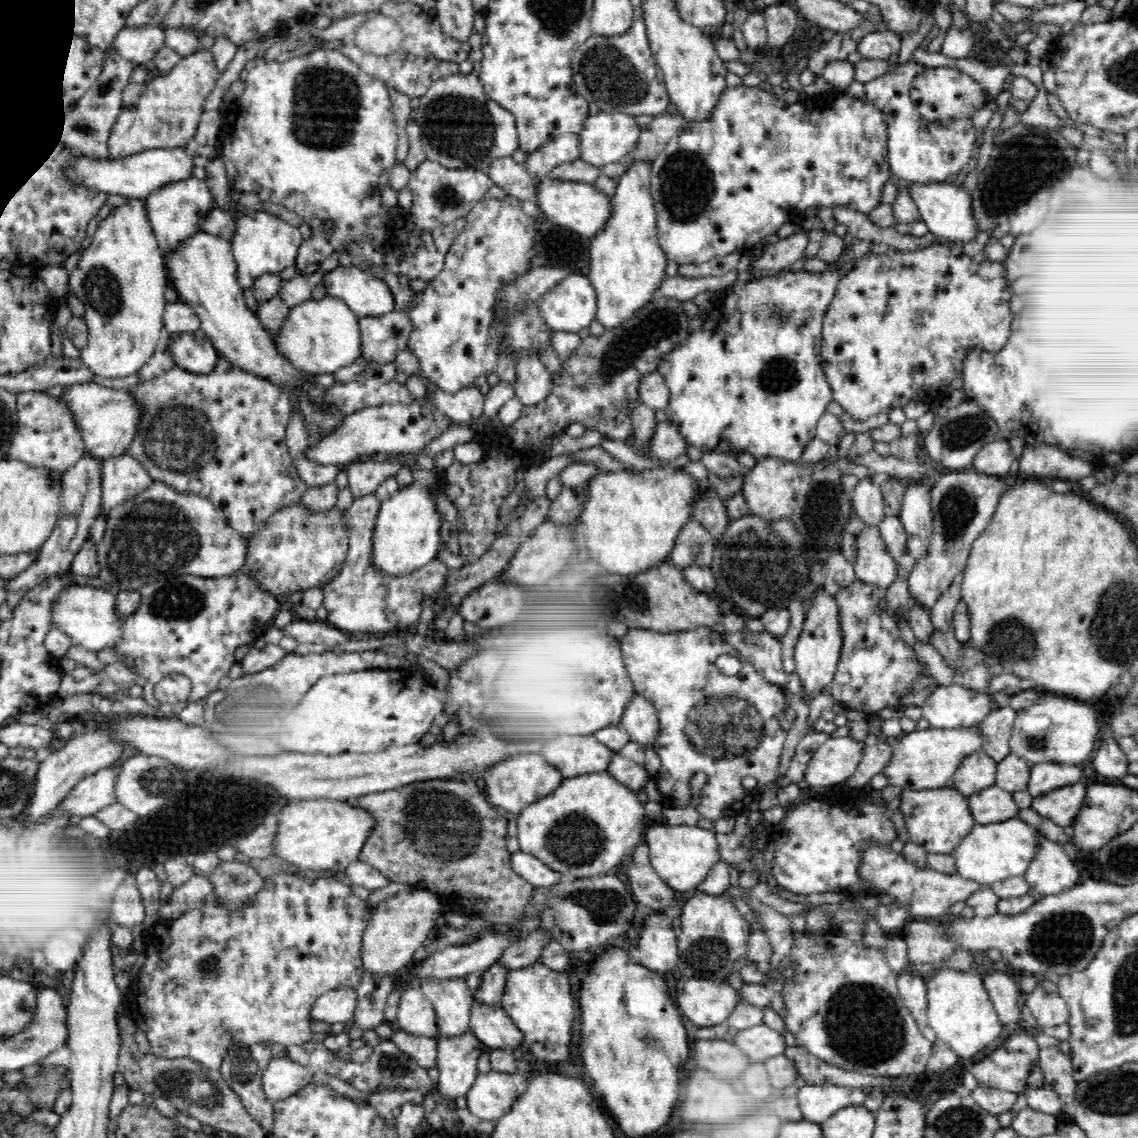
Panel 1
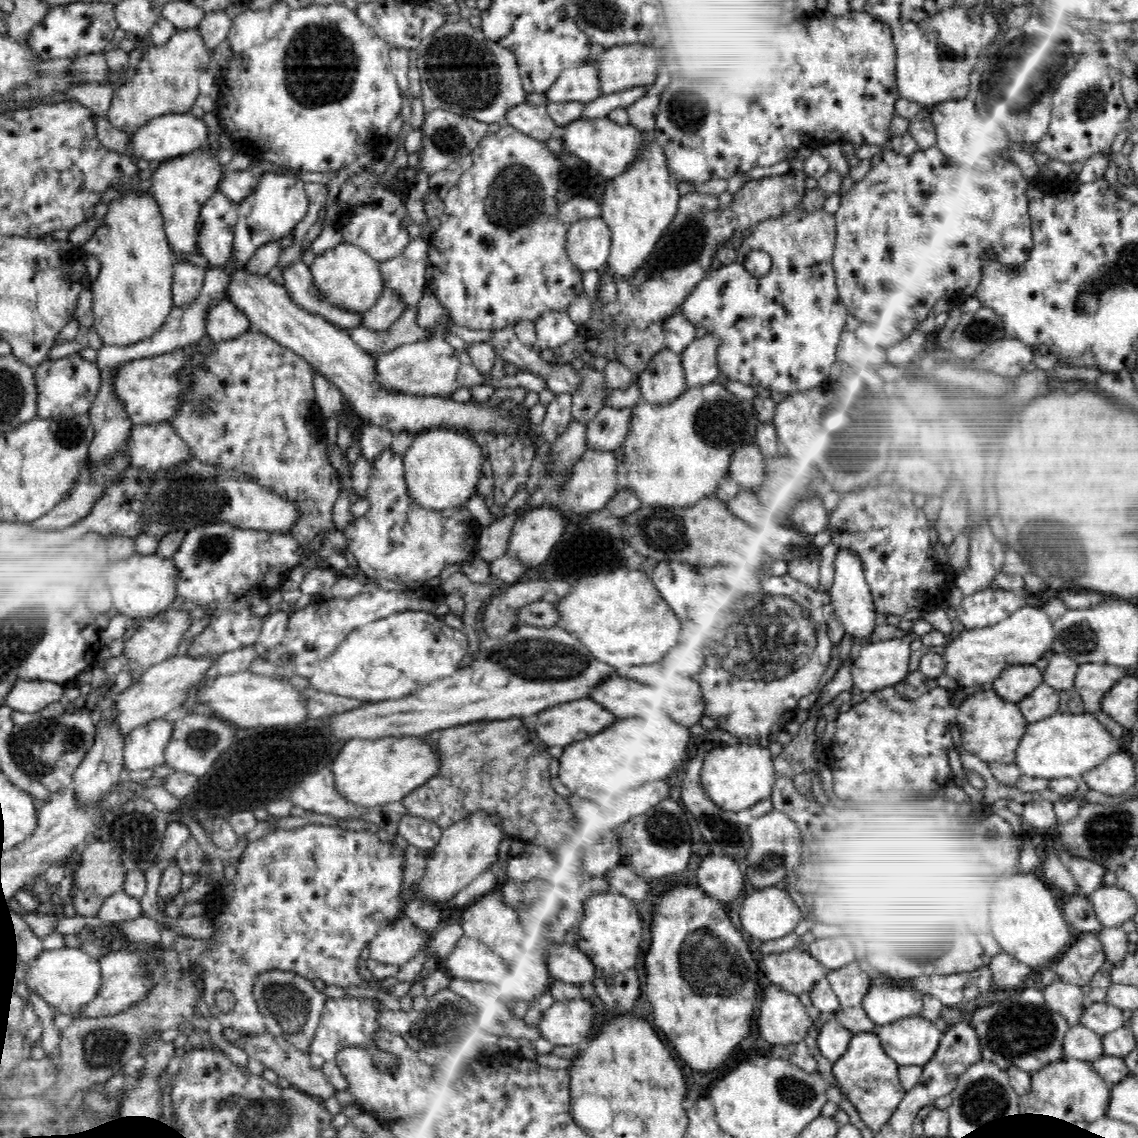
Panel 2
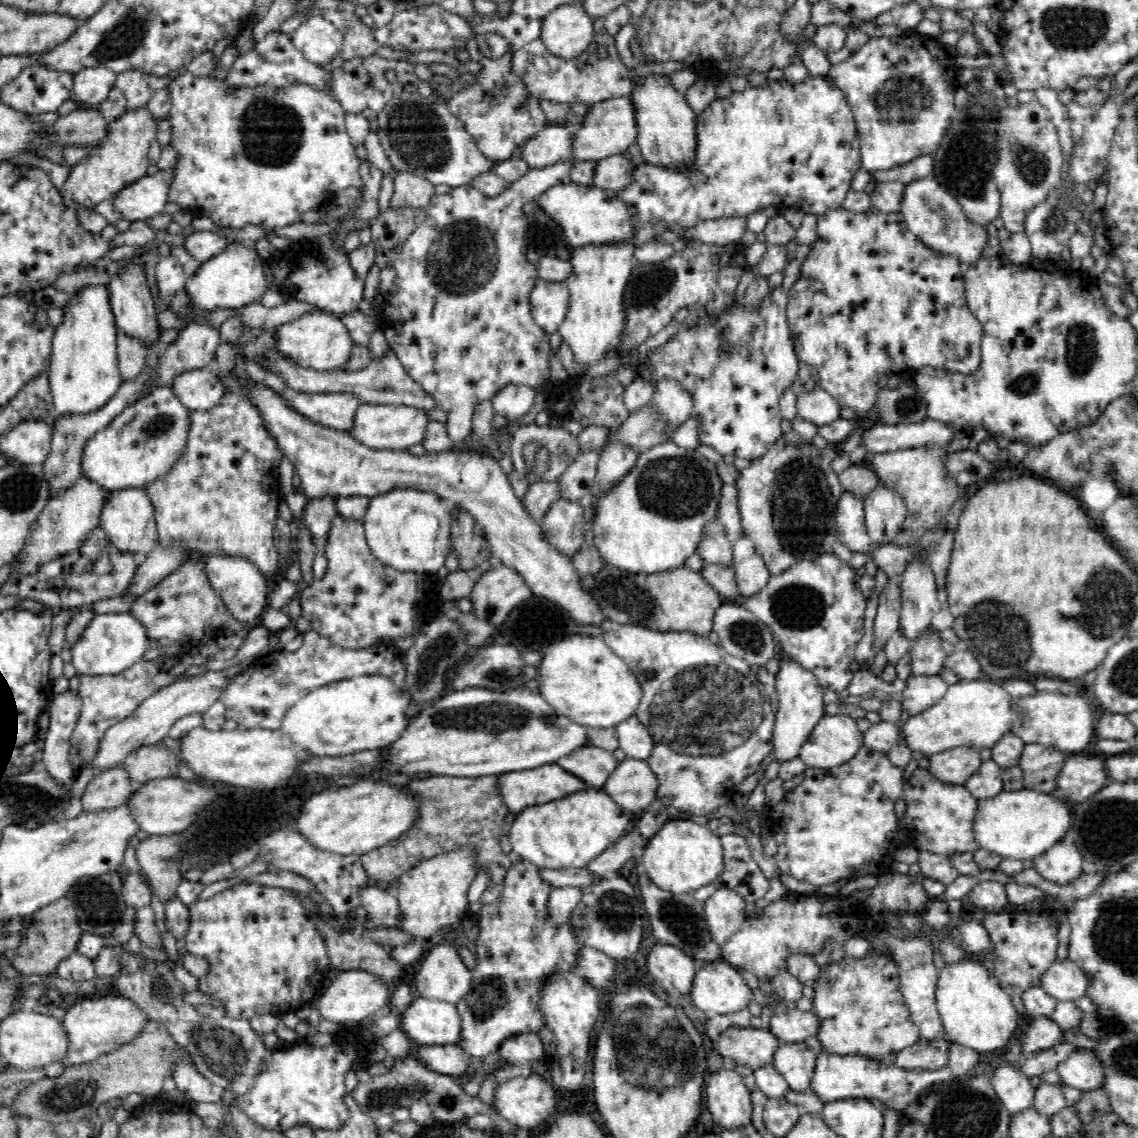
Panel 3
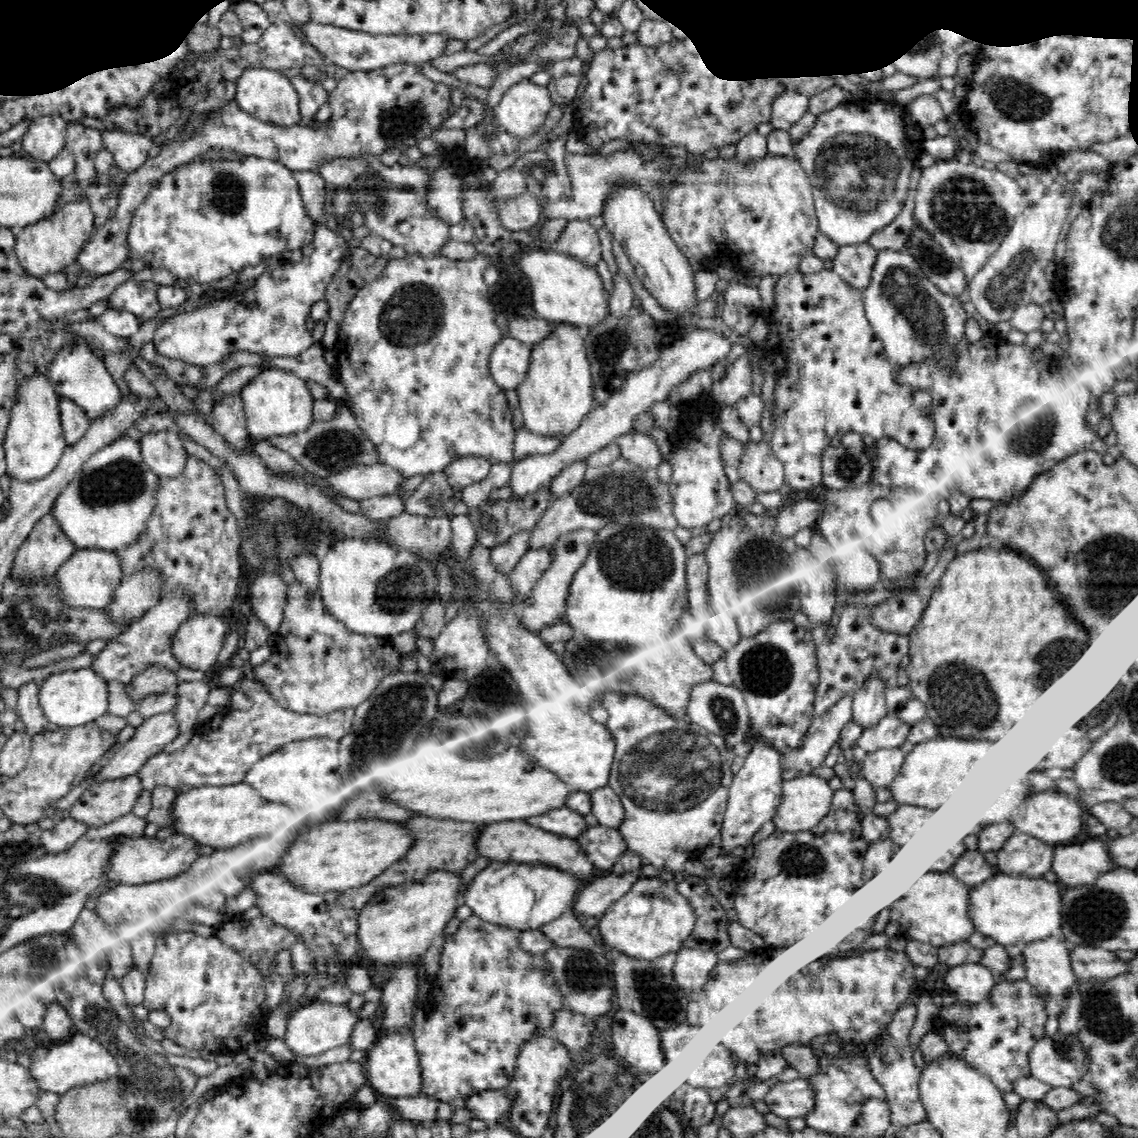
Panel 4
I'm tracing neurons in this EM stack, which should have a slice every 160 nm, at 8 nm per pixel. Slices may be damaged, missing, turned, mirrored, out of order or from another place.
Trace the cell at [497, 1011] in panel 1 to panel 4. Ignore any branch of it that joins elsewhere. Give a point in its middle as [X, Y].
[490, 1106]

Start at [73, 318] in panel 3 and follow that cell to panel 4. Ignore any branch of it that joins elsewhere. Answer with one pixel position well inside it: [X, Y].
[35, 441]

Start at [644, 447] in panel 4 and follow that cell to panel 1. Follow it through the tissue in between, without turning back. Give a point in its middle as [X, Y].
[666, 444]

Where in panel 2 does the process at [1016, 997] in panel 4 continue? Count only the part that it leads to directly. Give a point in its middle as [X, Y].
[1089, 874]

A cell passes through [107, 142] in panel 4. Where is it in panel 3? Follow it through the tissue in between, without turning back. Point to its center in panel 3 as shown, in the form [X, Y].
[263, 157]

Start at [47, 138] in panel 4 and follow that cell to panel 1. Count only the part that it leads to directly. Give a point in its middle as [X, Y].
[139, 45]

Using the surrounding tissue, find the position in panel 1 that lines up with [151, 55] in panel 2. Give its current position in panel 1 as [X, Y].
[156, 97]

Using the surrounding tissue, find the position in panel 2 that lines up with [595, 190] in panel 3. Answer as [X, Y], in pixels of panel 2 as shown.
[645, 131]

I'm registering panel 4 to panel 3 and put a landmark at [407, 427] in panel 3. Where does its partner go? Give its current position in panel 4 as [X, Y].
[354, 483]

